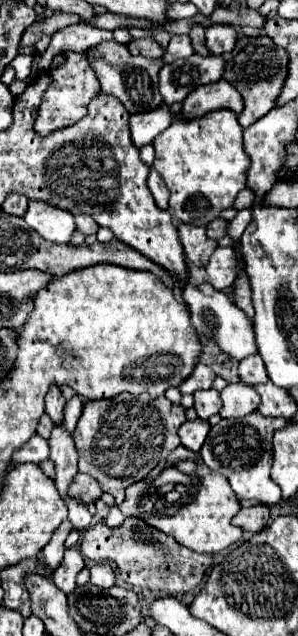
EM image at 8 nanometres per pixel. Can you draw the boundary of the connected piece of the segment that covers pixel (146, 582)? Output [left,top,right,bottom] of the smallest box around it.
[80,519,212,593]

